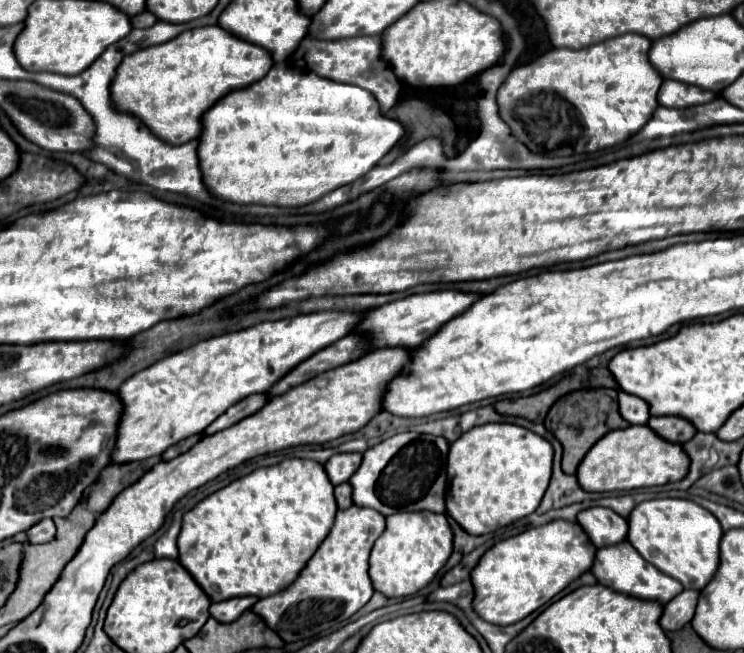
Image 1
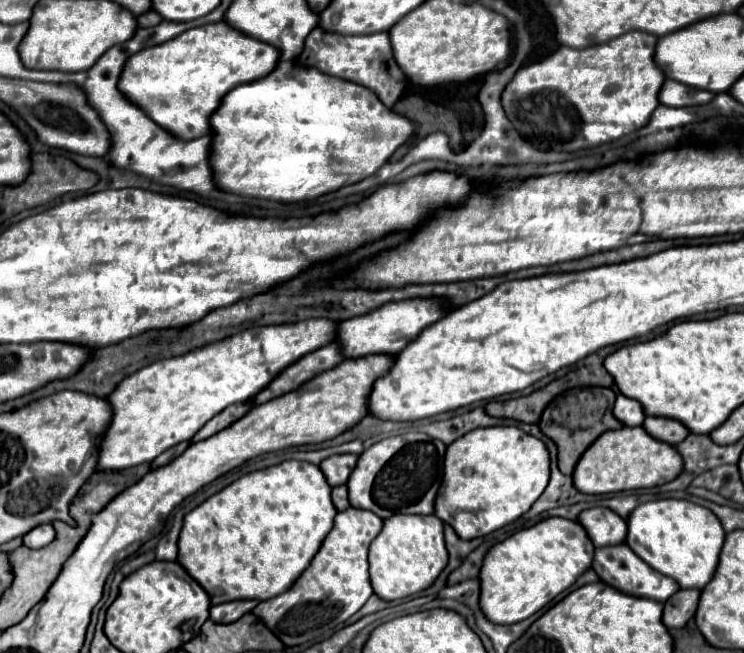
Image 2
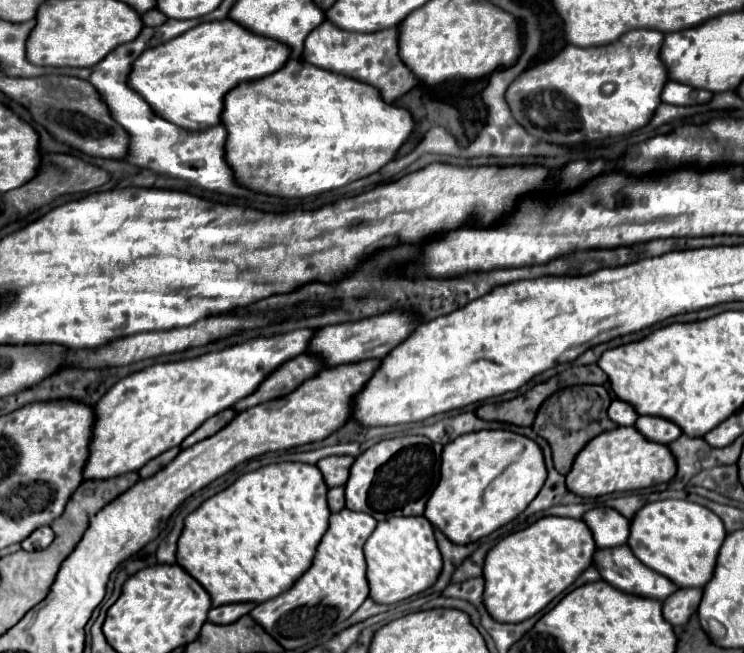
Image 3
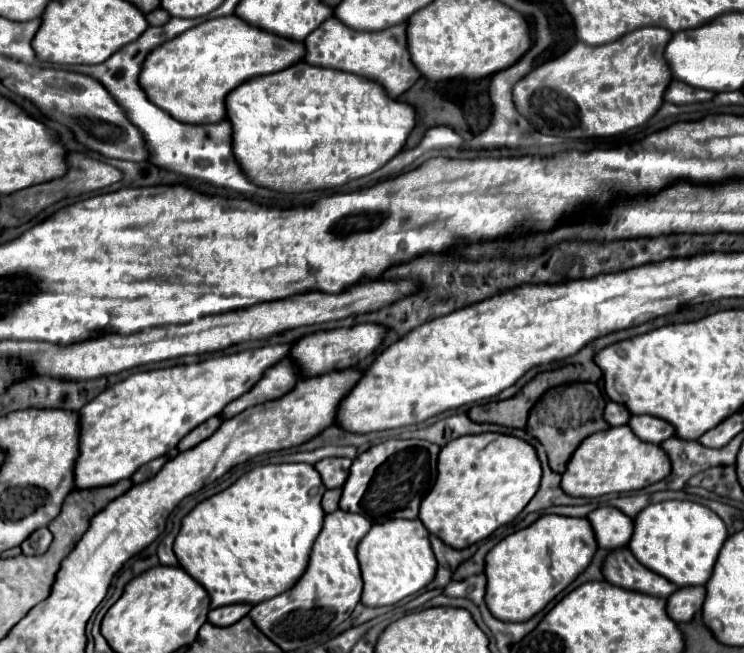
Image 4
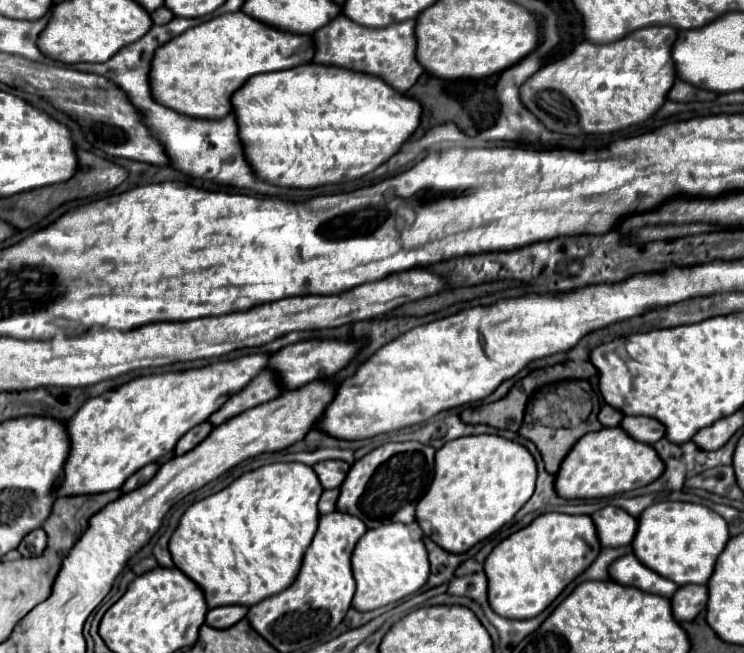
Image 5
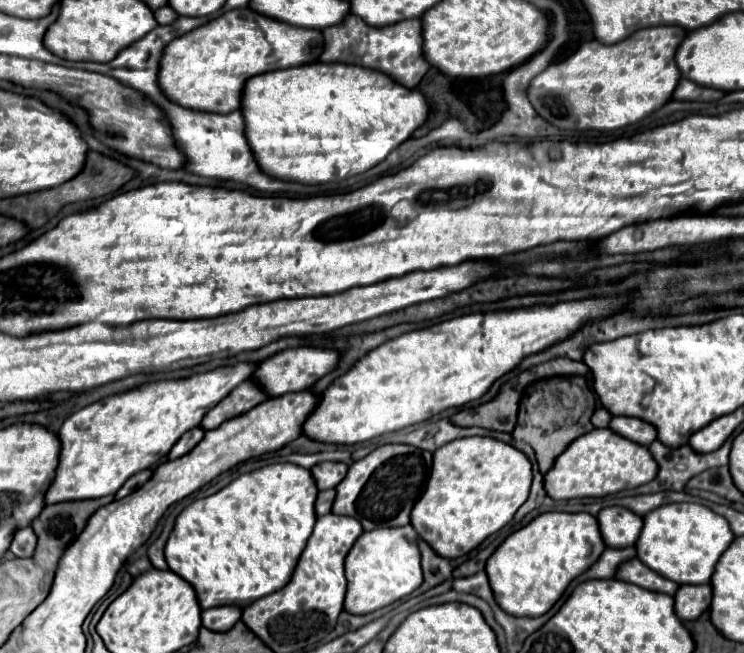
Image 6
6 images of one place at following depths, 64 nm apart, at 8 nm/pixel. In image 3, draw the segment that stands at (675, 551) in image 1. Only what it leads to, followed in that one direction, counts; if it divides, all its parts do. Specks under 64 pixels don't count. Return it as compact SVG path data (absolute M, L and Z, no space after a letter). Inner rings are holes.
M660 500L650 502L636 512L630 526L628 546L642 564L668 576L678 588L702 588L712 578L724 538L724 524L712 510L688 500Z

